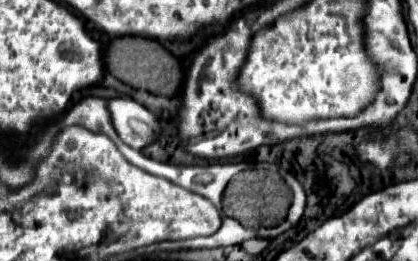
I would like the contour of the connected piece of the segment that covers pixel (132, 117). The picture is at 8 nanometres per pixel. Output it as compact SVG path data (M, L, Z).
M109 98L107 110L119 138L135 150L151 144L159 132L159 120L153 112L131 98Z

